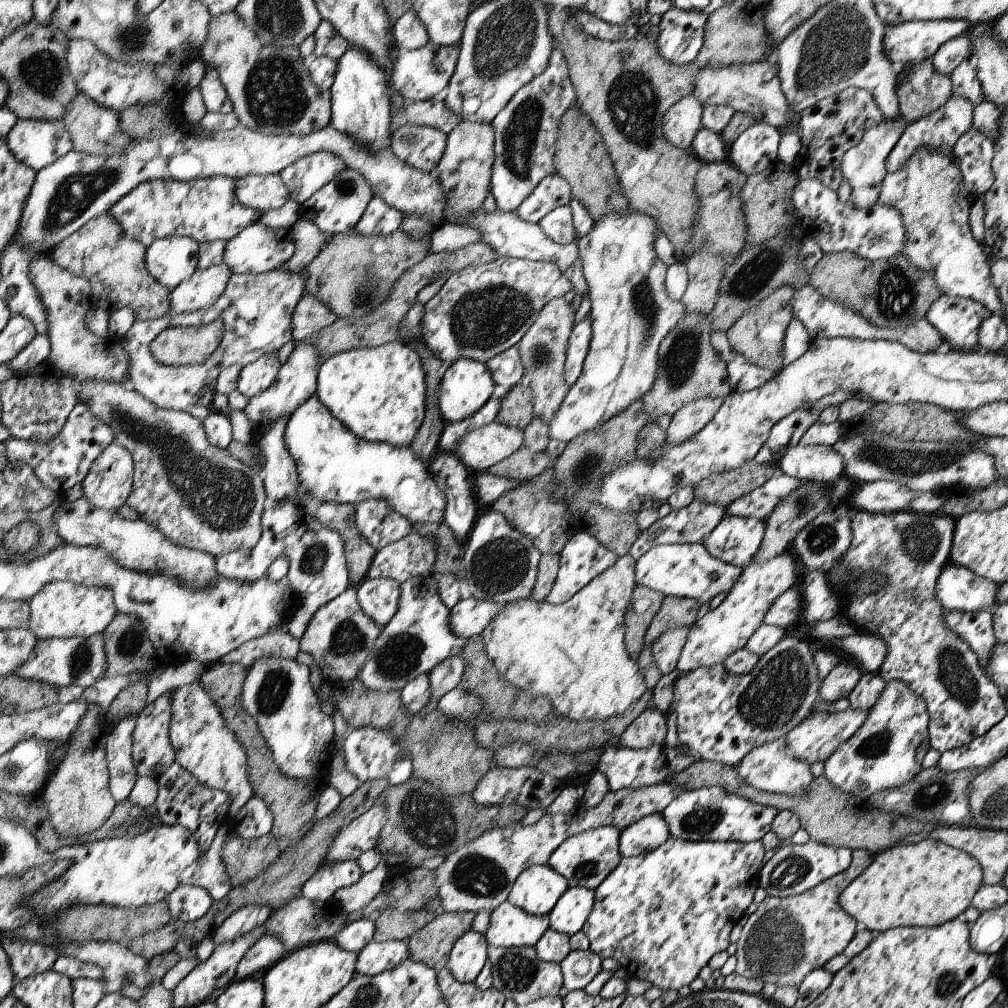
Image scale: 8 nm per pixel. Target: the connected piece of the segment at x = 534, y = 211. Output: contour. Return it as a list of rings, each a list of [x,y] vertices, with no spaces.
[[[554,173],[546,176],[515,211],[522,220],[539,224],[546,214],[550,214],[556,207],[568,206],[572,199],[566,179]]]

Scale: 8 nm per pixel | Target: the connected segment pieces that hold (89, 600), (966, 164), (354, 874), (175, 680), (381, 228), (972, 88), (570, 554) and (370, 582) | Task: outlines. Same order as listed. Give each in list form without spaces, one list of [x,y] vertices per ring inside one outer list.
[[[53,581],[45,584],[29,601],[30,629],[37,638],[74,638],[102,635],[119,613],[114,604],[112,588]]]
[[[972,127],[962,134],[952,153],[954,164],[962,172],[964,184],[973,195],[984,195],[990,190],[995,179],[991,166],[994,148],[990,138]]]
[[[358,860],[332,862],[324,868],[319,868],[302,887],[302,897],[315,901],[333,900],[334,893],[340,888],[348,888],[357,884],[363,875]]]
[[[198,660],[182,662],[182,664],[169,665],[160,676],[150,678],[147,704],[154,702],[158,695],[164,692],[173,691],[175,688],[182,688],[188,683],[200,682],[201,674],[206,665]]]
[[[373,196],[362,218],[356,223],[355,229],[362,236],[386,237],[400,229],[402,220],[404,220],[402,212],[388,206],[382,198]]]
[[[971,57],[964,59],[964,62],[952,72],[950,77],[954,96],[970,100],[975,107],[985,99],[976,64]]]
[[[580,530],[564,546],[564,550],[559,554],[559,569],[554,581],[554,586],[550,594],[546,596],[546,602],[550,604],[564,604],[570,600],[579,590],[582,590],[587,584],[590,584],[596,576],[606,572],[610,566],[614,566],[619,556],[607,549],[596,540],[594,536],[587,531]]]
[[[366,578],[361,583],[357,589],[361,607],[383,629],[398,610],[401,585],[391,578]]]

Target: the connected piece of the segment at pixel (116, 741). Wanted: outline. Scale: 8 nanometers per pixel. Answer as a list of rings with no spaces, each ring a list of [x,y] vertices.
[[[128,716],[110,729],[106,743],[106,756],[109,757],[110,790],[118,805],[128,798],[134,788],[137,772],[132,762],[132,743],[134,742],[135,718]]]

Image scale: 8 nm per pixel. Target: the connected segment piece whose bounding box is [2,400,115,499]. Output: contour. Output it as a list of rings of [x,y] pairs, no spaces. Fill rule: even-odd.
[[[82,400],[73,406],[60,434],[51,438],[50,442],[28,442],[28,439],[20,440],[12,436],[2,441],[10,461],[29,464],[38,480],[61,499],[74,484],[80,484],[84,480],[94,460],[114,442],[112,428],[100,422],[100,419],[96,419],[88,410],[88,404],[84,404]]]

